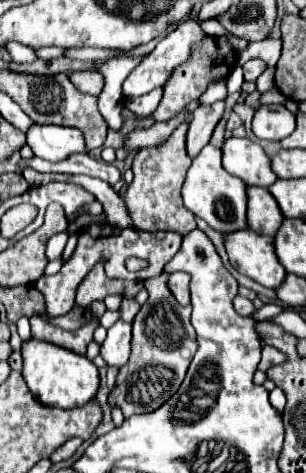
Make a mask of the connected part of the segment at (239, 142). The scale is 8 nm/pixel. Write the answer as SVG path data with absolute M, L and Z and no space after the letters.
M226 138L222 144L222 164L228 172L242 178L248 186L274 184L276 174L270 168L270 158L264 148L248 138Z

